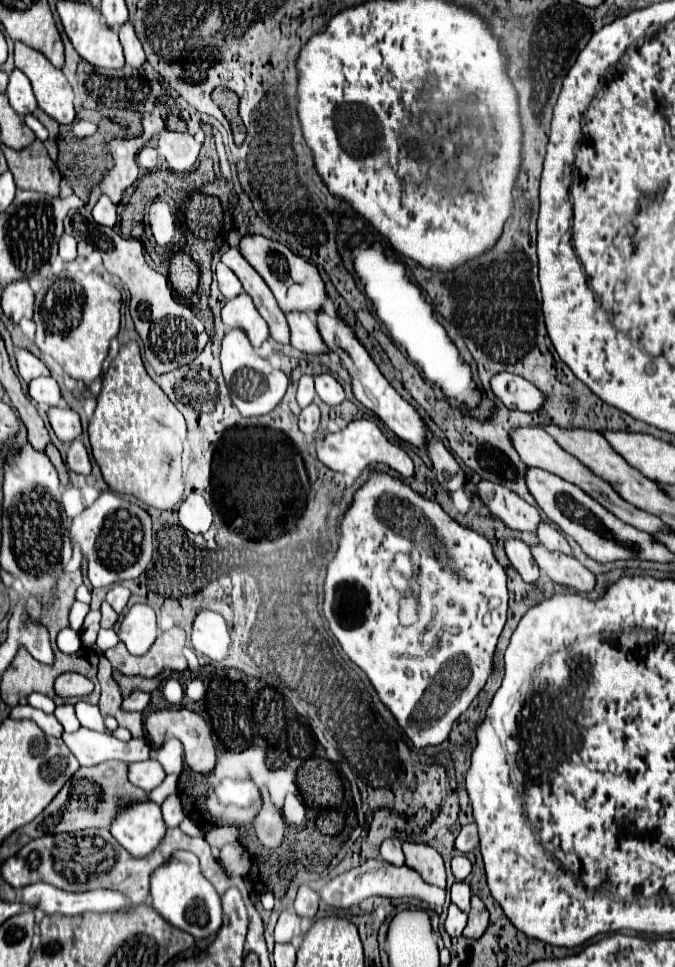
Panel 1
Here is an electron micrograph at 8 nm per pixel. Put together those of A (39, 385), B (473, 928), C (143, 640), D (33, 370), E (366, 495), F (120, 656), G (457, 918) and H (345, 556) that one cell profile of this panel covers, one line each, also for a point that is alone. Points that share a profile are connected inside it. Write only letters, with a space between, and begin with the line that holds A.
A
B
C
D
E H
F
G

